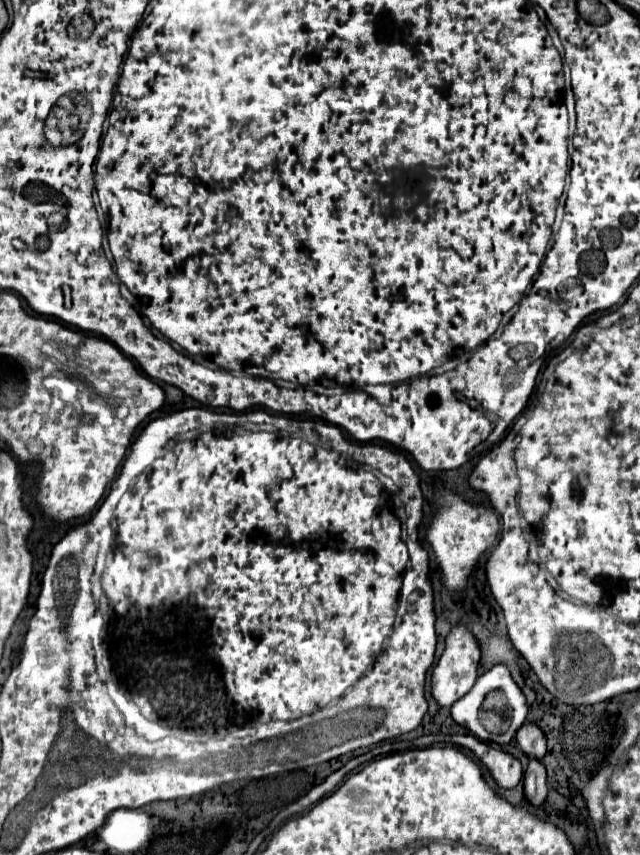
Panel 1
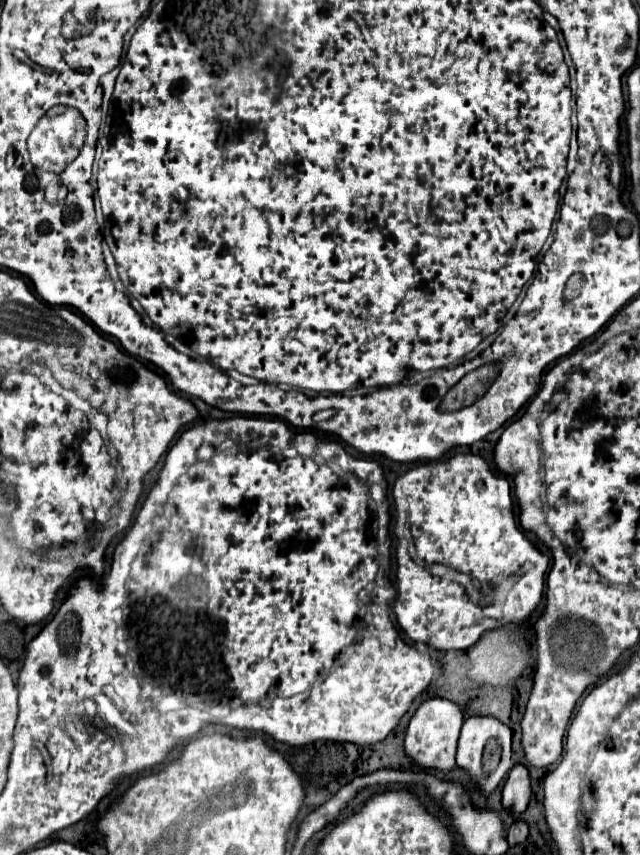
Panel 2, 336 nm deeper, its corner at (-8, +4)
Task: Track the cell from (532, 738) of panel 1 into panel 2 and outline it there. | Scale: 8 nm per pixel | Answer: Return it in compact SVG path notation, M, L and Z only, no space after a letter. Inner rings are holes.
M515 765L509 771L509 777L503 785L503 793L501 793L503 809L511 811L513 815L521 815L527 809L529 797L531 797L531 787L529 787L527 767Z

